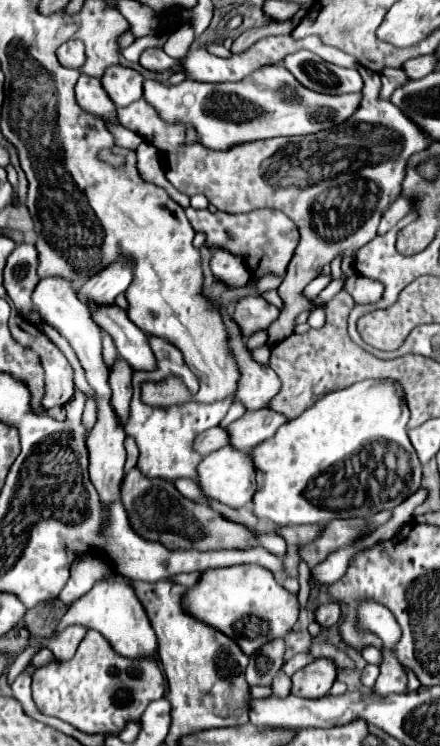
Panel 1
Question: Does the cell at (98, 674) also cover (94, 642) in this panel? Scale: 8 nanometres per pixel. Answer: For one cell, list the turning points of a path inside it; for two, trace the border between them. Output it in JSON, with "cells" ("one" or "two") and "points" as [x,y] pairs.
{"cells":"one","points":[[87,660]]}

